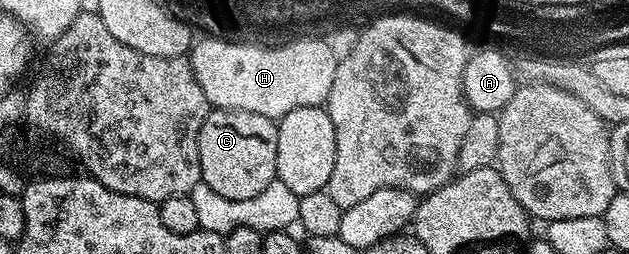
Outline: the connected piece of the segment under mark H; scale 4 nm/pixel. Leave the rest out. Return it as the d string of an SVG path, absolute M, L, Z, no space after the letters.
M206 36L202 39L204 39L203 42L195 41L192 49L189 51L190 66L194 69L194 75L200 84L200 88L204 88L204 96L210 102L211 107L220 110L244 110L246 112L256 112L260 116L268 116L275 120L281 120L285 114L292 112L292 108L323 105L328 96L328 92L332 88L332 80L336 76L338 58L336 54L330 51L329 44L321 42L318 38L298 38L295 42L284 43L283 46L257 46L258 42L254 40L227 40L225 37L217 36Z

